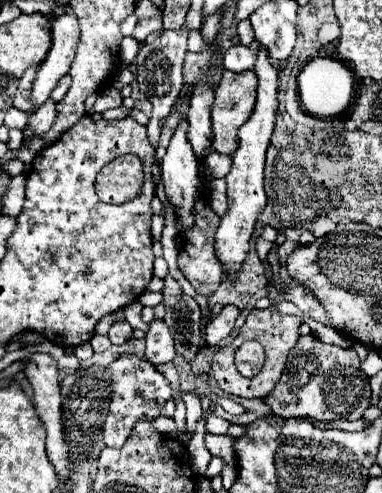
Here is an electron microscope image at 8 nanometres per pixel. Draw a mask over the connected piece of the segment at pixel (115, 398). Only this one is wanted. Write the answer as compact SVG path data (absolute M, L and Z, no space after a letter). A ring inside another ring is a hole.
M123 354L117 360L113 360L105 372L111 376L111 404L109 404L109 414L105 420L103 428L103 438L105 444L111 448L121 448L131 434L131 428L139 418L157 418L165 406L165 402L173 396L171 386L167 378L147 360L135 356L135 354ZM143 396L143 398L141 398Z

